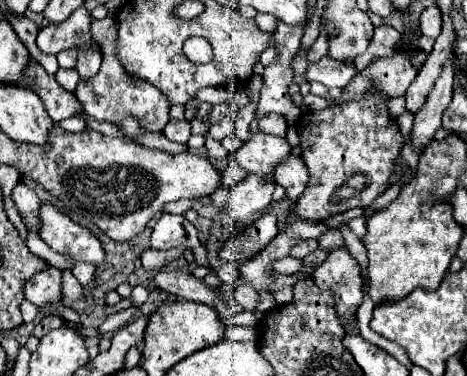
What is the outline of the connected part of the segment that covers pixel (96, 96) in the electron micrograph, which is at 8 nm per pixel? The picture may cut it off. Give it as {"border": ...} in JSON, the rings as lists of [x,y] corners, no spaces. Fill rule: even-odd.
{"border":[[[106,16],[102,20],[92,20],[90,32],[92,32],[92,40],[102,48],[102,68],[94,78],[80,82],[74,92],[76,98],[80,100],[80,104],[84,106],[86,114],[90,114],[92,118],[96,118],[100,122],[112,122],[112,124],[118,124],[118,120],[124,116],[136,116],[144,122],[146,128],[162,130],[170,120],[168,118],[170,104],[156,86],[130,78],[124,72],[124,68],[120,66],[120,62],[116,60],[116,56],[114,56],[114,40],[116,40],[116,32],[118,32],[116,18]]]}

